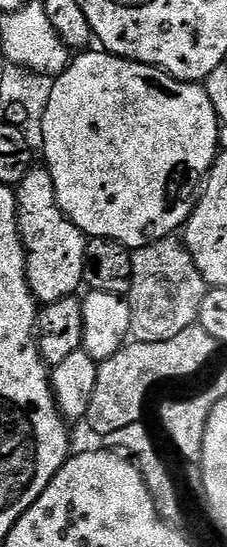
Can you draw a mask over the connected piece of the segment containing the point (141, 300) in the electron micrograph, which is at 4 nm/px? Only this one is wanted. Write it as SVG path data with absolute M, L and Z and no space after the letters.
M178 237L162 238L145 248L134 251L130 337L137 342L173 340L199 320L201 300L209 288L193 256Z

